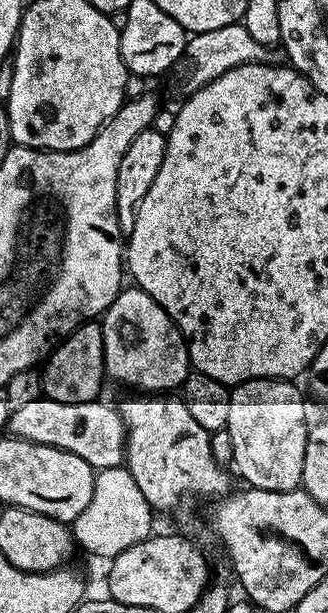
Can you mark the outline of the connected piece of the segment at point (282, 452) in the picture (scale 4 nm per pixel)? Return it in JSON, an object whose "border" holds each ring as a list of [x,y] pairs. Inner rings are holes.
{"border":[[[251,378],[249,382],[241,382],[231,387],[230,416],[226,427],[230,432],[230,441],[234,444],[231,465],[236,466],[235,473],[240,473],[253,490],[286,492],[300,486],[302,456],[306,456],[310,422],[307,412],[304,411],[304,398],[296,384],[295,381],[278,378]]]}

